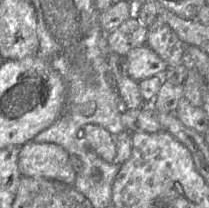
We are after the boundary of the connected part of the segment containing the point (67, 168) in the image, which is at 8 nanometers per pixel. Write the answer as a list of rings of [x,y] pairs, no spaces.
[[[31,140],[20,147],[18,168],[21,176],[46,178],[73,185],[77,173],[69,162],[69,155],[58,144]]]

